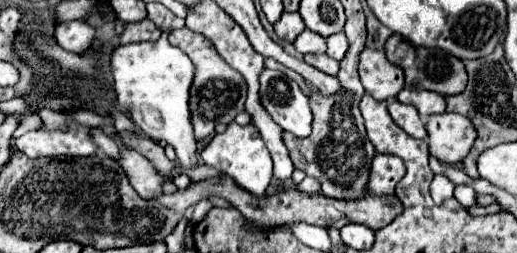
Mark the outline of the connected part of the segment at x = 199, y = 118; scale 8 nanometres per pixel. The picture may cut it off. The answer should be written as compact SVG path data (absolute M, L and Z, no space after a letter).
M182 27L182 29L174 29L168 35L168 41L170 41L170 45L182 49L192 59L192 63L196 67L194 81L190 87L190 115L192 115L192 127L194 127L196 139L198 141L206 139L208 135L214 135L216 123L230 123L244 109L246 81L238 71L234 71L218 55L218 51L214 51L214 45L204 35L194 33L188 27Z

